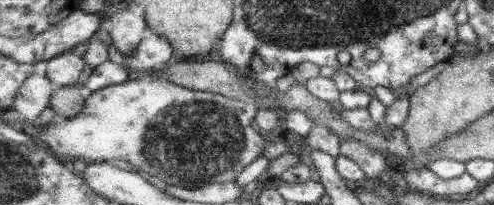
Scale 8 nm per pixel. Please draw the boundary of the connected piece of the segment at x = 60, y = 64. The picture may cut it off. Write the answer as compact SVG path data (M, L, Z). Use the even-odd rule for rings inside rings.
M67 50L44 64L48 79L59 87L74 86L80 79L87 64L87 57L79 57L72 50Z

